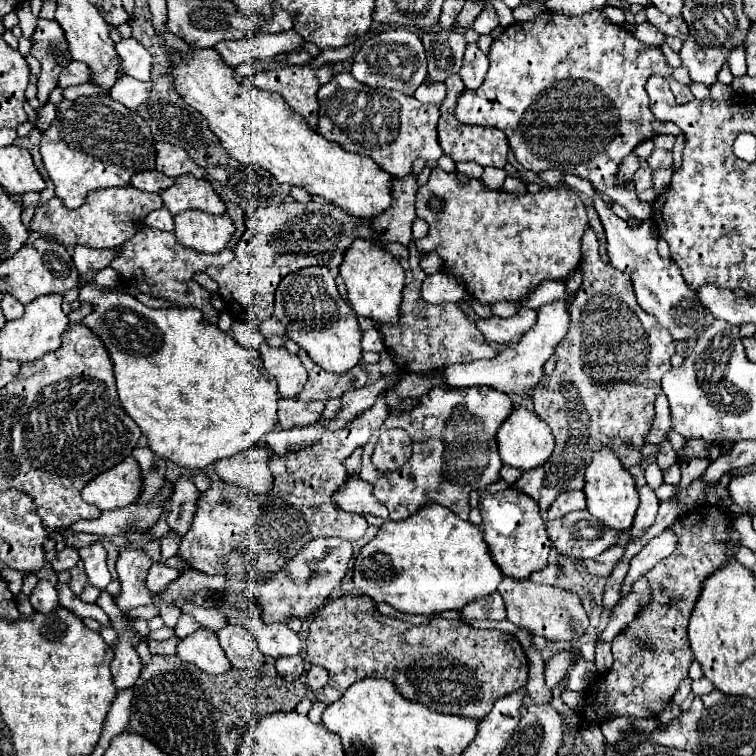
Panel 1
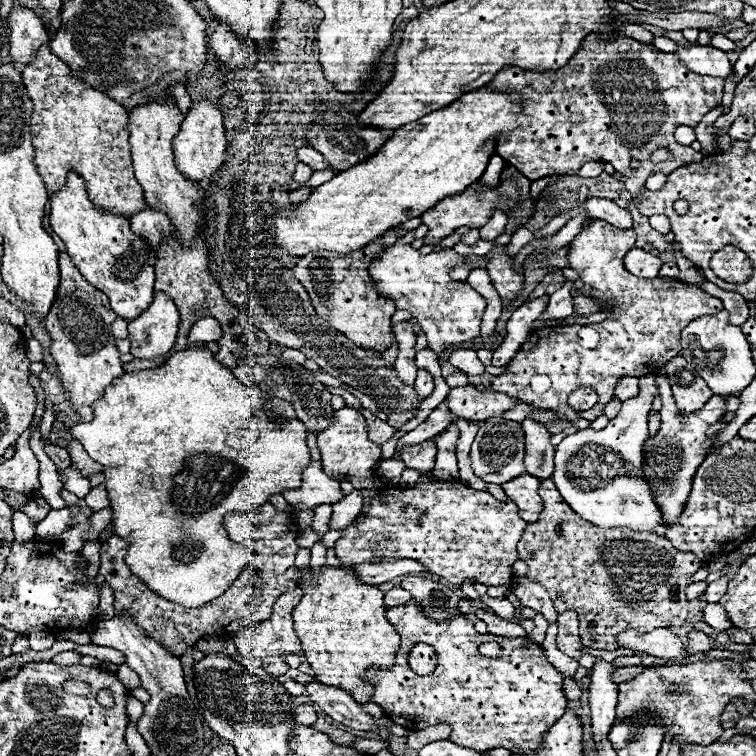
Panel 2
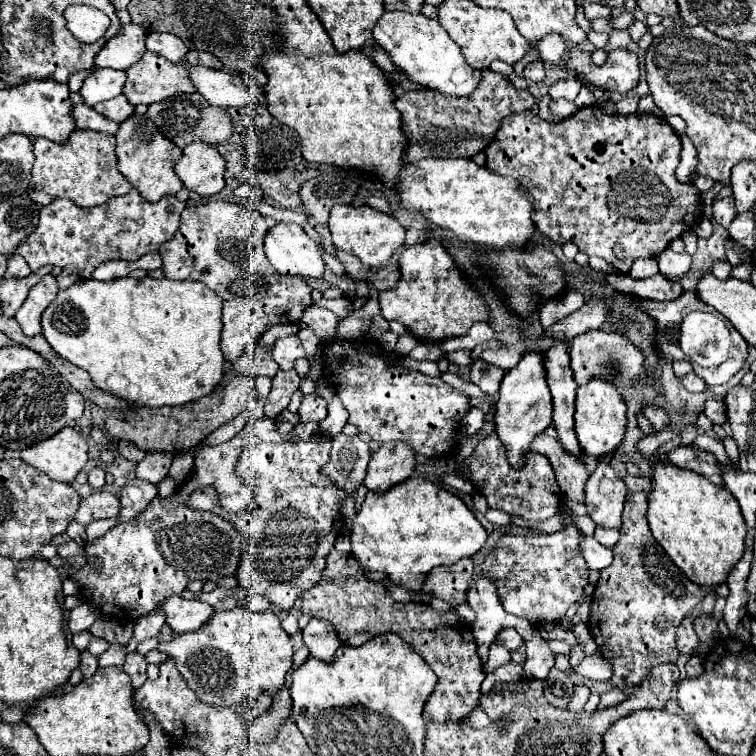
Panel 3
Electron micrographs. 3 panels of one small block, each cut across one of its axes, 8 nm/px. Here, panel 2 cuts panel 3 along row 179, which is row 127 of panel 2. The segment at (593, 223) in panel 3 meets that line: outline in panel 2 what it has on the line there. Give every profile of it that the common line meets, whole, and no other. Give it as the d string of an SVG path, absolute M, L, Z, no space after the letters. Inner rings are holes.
M591 33L564 68L548 72L532 72L510 66L500 70L488 86L492 86L492 90L518 94L524 100L522 112L518 114L518 126L514 130L500 132L496 146L496 152L504 160L508 160L514 168L518 168L524 176L528 176L530 180L538 180L552 174L574 176L580 170L580 166L590 160L610 162L616 168L616 172L624 176L626 190L632 192L632 196L638 196L646 178L656 172L662 172L662 166L650 162L652 150L668 148L680 162L700 162L704 158L702 152L678 144L674 140L674 130L676 126L682 124L698 126L702 118L714 106L720 104L724 80L694 74L674 54L662 52L652 44L642 44L632 38L616 38L616 42L613 42ZM612 66L616 66L616 88L610 88Z

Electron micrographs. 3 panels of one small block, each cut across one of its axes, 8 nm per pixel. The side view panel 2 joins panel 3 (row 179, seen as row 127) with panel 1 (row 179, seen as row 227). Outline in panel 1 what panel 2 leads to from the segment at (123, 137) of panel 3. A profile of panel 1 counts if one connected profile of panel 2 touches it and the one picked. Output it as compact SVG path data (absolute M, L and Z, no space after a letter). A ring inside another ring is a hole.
M178 176L172 188L160 192L164 206L170 210L172 216L184 210L202 210L208 214L224 214L224 202L214 192L208 180L198 180L194 176Z

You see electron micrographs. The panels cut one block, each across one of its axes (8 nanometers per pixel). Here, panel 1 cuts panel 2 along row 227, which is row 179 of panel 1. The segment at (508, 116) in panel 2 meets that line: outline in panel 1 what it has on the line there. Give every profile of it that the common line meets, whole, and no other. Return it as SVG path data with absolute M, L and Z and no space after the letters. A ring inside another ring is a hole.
M192 48L192 56L182 58L182 66L170 70L176 90L196 108L216 132L226 152L241 164L252 164L268 170L276 182L302 186L310 194L324 196L342 210L374 218L392 206L392 176L374 160L344 152L340 144L324 140L302 116L296 116L276 92L246 90L236 78L234 68L226 66L212 48Z

